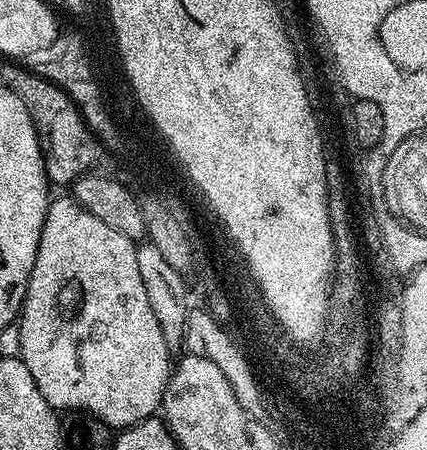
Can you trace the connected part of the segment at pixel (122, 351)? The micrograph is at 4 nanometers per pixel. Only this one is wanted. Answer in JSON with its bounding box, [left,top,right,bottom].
[19,197,171,429]

